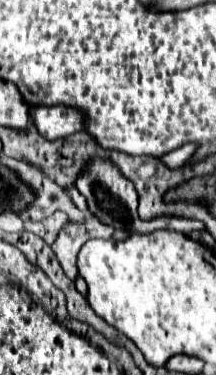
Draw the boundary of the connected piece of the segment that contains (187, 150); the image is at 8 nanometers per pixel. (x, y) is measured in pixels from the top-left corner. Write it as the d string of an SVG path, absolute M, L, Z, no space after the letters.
M190 143L190 145L182 145L182 147L178 147L178 149L170 151L170 153L166 153L166 155L164 155L164 157L166 157L166 165L174 165L174 167L178 167L178 165L186 163L188 157L192 157L192 155L196 153L198 147L200 147L200 145Z

